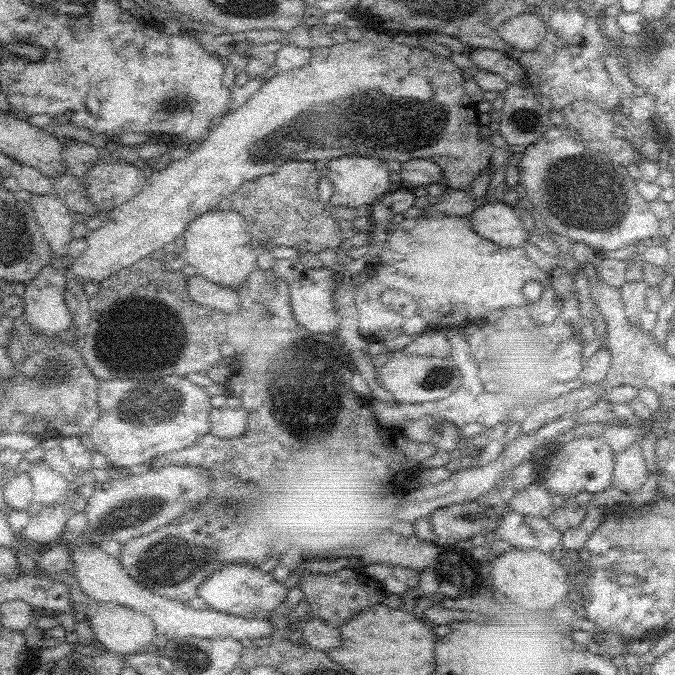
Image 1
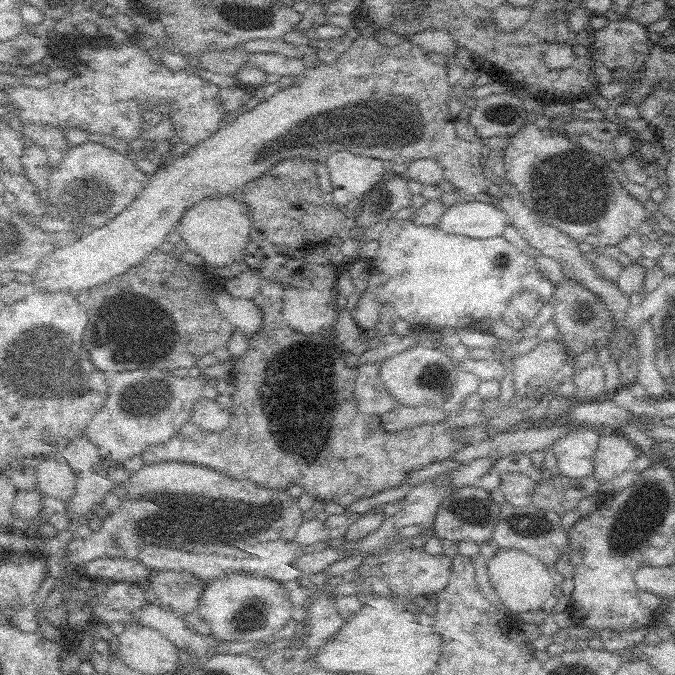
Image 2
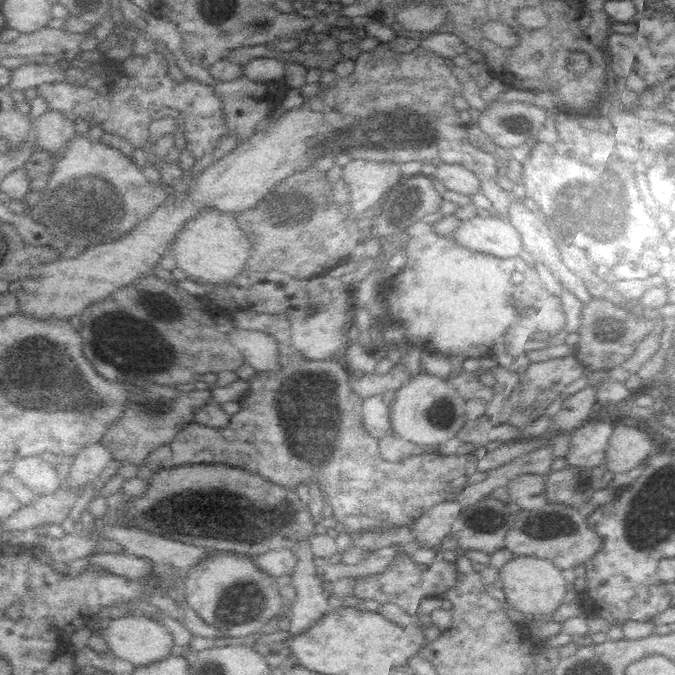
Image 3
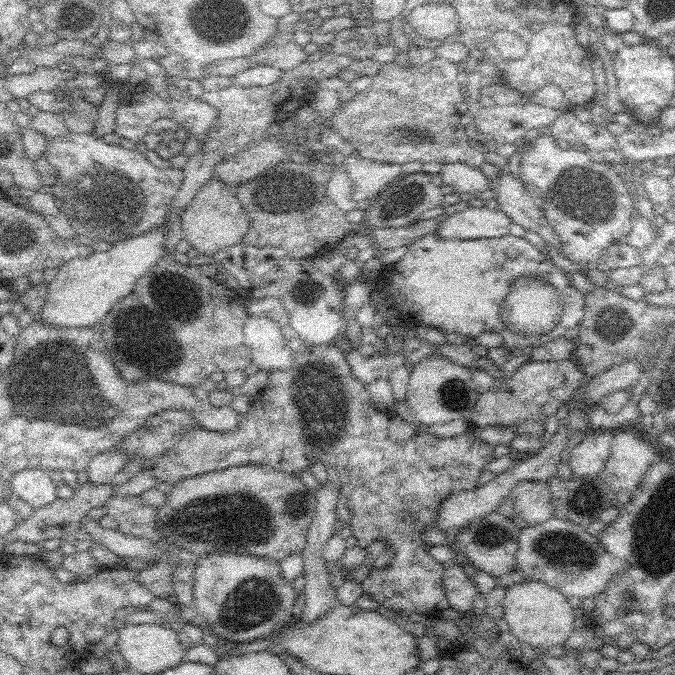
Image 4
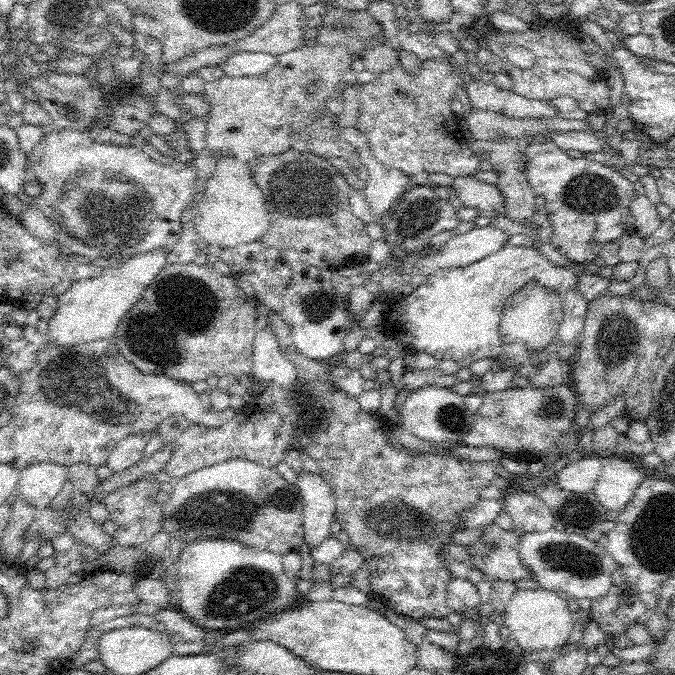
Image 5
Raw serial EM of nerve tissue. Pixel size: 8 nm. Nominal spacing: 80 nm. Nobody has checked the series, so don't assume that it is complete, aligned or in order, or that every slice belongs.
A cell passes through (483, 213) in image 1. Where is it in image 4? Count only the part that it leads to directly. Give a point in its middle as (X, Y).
(477, 223)

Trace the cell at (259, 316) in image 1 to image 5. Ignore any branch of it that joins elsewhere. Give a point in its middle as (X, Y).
(397, 511)

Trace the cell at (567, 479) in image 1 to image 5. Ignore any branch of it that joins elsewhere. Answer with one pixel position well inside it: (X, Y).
(579, 477)

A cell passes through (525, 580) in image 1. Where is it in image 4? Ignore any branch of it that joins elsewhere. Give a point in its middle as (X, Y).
(541, 618)

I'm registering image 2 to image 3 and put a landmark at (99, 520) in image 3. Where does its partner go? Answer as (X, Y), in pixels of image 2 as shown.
(115, 529)

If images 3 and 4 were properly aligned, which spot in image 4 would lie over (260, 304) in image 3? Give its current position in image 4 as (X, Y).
(257, 280)

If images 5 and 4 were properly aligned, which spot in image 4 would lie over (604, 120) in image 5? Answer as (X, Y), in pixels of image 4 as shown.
(594, 110)

